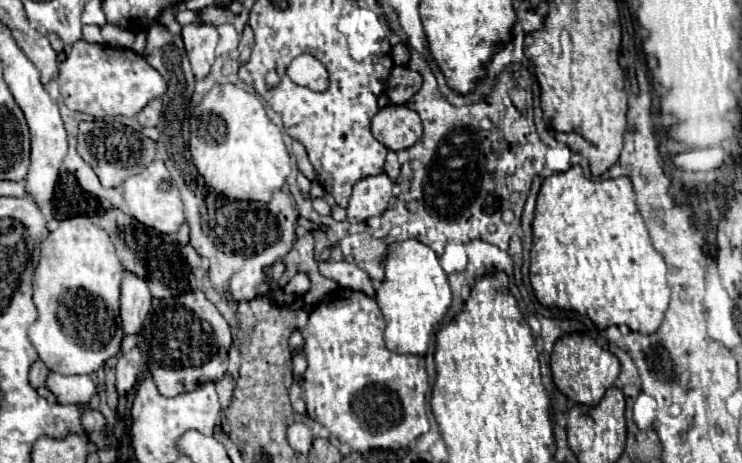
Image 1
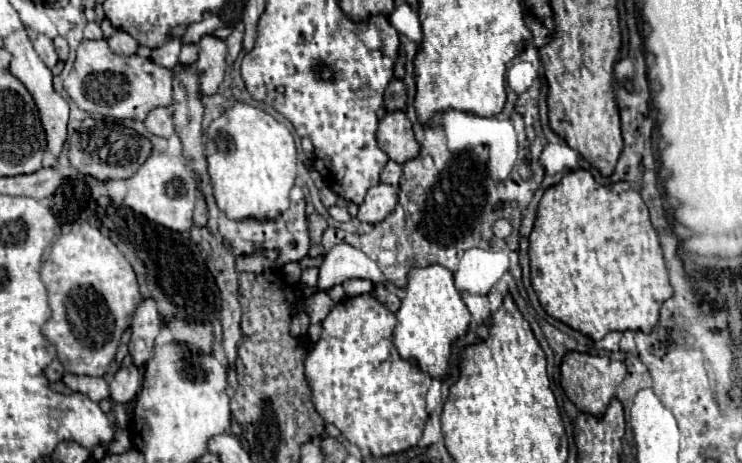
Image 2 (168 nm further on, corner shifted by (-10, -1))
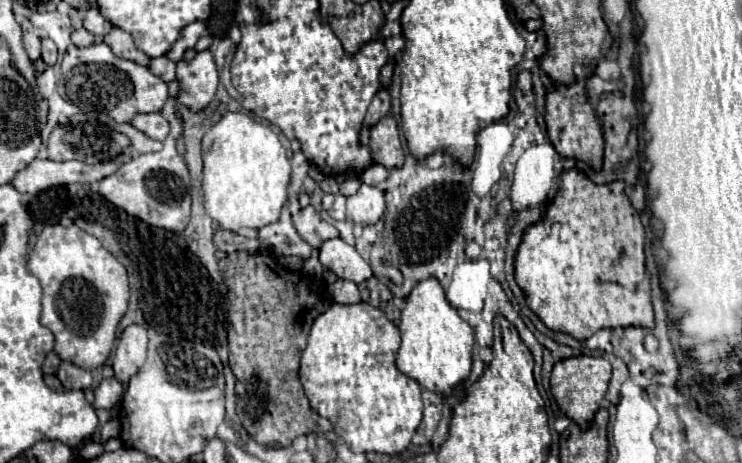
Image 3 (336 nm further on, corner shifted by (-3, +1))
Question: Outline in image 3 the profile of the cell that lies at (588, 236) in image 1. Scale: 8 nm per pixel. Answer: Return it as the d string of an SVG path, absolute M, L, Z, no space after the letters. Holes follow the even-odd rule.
M576 168L564 170L560 174L558 192L546 206L544 216L540 222L524 230L514 266L516 282L524 290L528 306L550 330L566 332L576 340L586 340L602 328L654 328L656 324L650 304L650 278L646 274L644 258L644 226L624 192L622 180L594 184Z

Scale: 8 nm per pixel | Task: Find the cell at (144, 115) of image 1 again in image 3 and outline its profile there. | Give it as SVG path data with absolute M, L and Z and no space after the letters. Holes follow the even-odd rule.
M160 112L136 114L130 124L154 140L166 140L166 136L170 132L170 124Z

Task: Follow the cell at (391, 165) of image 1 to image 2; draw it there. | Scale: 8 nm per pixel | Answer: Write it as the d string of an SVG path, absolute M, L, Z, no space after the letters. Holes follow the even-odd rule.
M387 162L387 166L381 172L381 182L397 186L399 178L401 178L401 166L397 162Z

